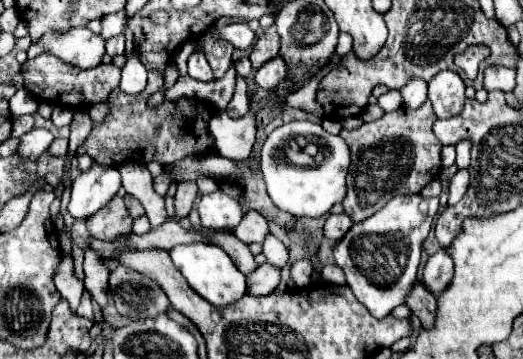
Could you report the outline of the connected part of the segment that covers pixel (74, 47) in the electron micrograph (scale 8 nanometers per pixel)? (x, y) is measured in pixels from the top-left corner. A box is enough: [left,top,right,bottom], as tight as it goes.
[28,28,104,70]

